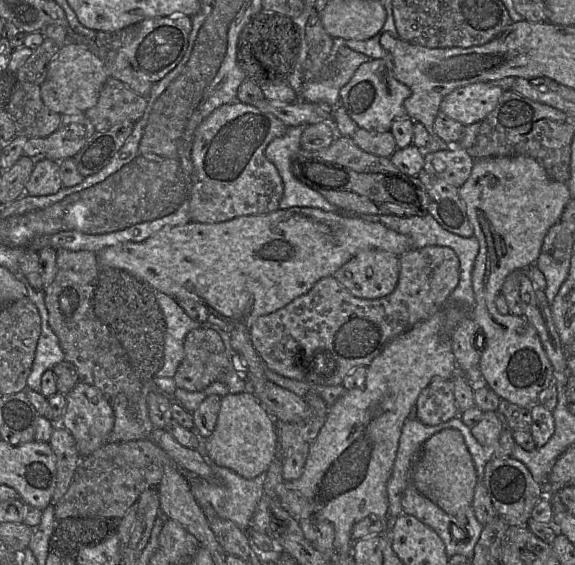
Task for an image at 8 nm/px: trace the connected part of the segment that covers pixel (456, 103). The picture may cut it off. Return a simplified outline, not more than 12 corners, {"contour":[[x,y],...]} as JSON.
{"contour":[[487,82],[445,96],[440,110],[464,126],[482,122],[503,92]]}

